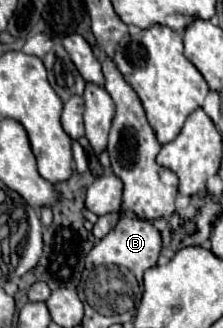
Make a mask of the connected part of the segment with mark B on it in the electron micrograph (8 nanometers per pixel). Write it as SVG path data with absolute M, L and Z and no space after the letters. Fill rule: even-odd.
M122 216L118 220L118 224L100 242L96 242L94 248L88 252L86 270L92 270L94 266L102 266L102 264L104 266L114 264L114 266L122 266L122 268L132 270L136 280L142 280L142 274L148 268L156 266L158 256L160 256L160 248L162 248L160 232L148 220L140 220L136 216Z

